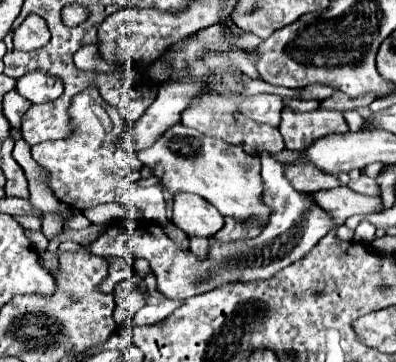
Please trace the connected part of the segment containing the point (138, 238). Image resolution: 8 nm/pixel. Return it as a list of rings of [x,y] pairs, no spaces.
[[[264,152],[260,158],[266,204],[270,206],[272,212],[268,214],[268,222],[264,224],[262,232],[256,238],[218,242],[214,236],[210,236],[208,238],[210,250],[206,258],[198,258],[192,250],[184,250],[180,244],[168,238],[162,226],[158,224],[132,218],[118,220],[112,222],[108,230],[88,248],[96,256],[114,258],[106,280],[98,286],[98,289],[104,293],[112,292],[118,282],[130,279],[135,271],[134,258],[146,258],[150,262],[150,268],[158,278],[156,290],[170,300],[186,300],[192,298],[194,294],[204,294],[230,282],[270,280],[286,266],[304,258],[304,254],[308,254],[318,244],[318,240],[324,234],[328,234],[328,230],[334,228],[334,224],[330,222],[330,216],[322,212],[322,208],[314,206],[314,202],[304,192],[292,188],[292,184],[284,176],[282,166],[278,166],[278,162],[274,162],[274,158],[270,158],[268,152]]]

